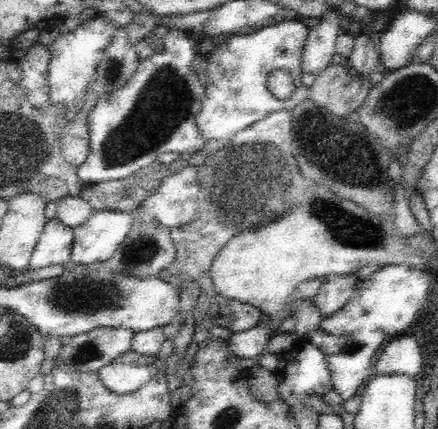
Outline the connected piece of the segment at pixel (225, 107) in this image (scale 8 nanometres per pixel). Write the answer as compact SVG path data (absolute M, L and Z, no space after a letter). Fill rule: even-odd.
M298 20L268 24L253 34L234 34L218 47L209 47L206 59L204 100L196 124L206 141L232 140L235 133L266 118L270 113L292 109L308 98L308 89L301 82L301 63L308 26ZM276 70L286 70L295 83L294 94L288 100L276 98L268 89L268 78Z

